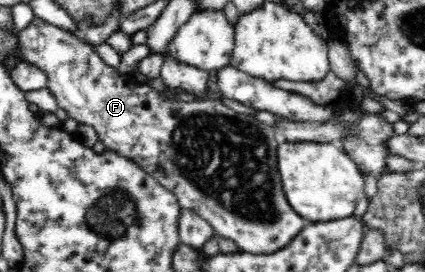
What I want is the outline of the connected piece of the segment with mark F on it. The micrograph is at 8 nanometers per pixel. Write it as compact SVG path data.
M38 18L34 25L20 31L18 37L22 58L46 74L46 88L54 94L58 107L64 109L69 118L80 125L93 127L98 142L103 143L106 150L134 160L144 172L174 192L181 209L194 210L210 224L216 235L234 241L240 252L274 253L286 247L302 231L306 219L292 209L282 189L277 164L280 141L272 126L261 123L254 115L236 113L220 99L170 100L146 83L129 85L124 82L124 75L104 63L93 47Z

